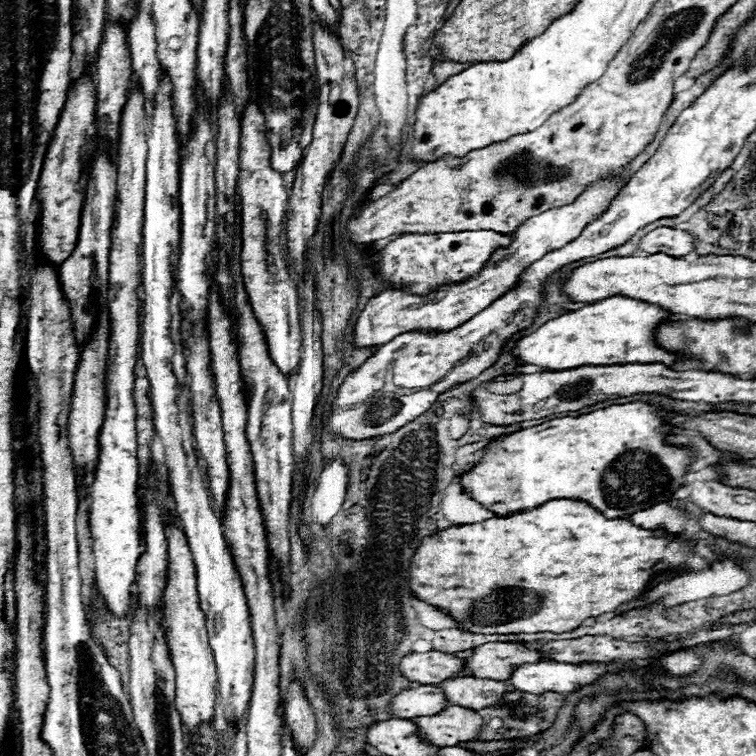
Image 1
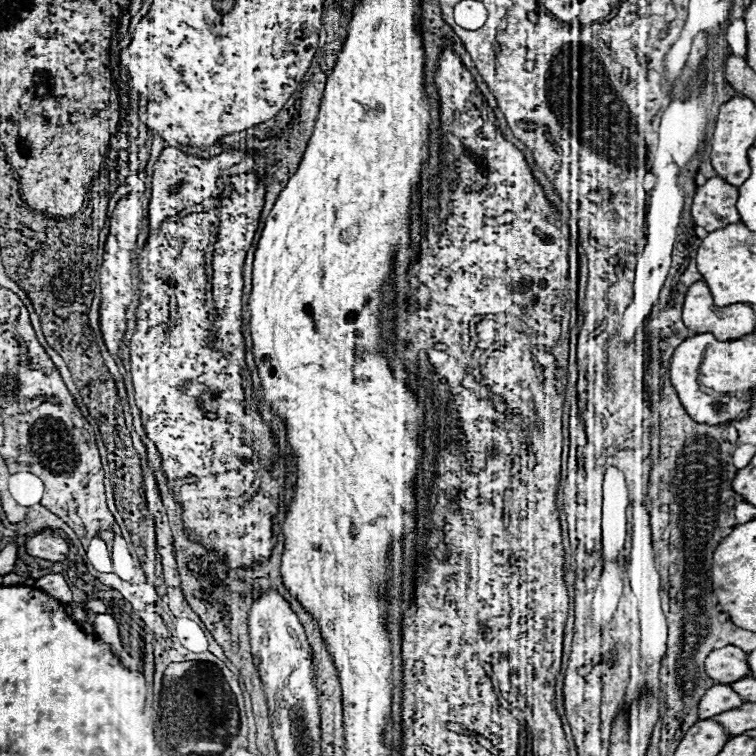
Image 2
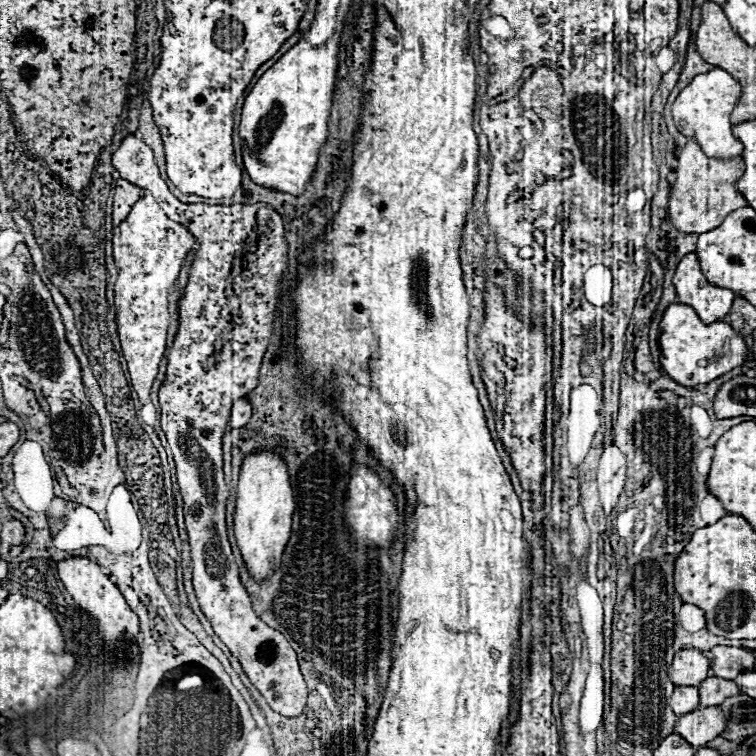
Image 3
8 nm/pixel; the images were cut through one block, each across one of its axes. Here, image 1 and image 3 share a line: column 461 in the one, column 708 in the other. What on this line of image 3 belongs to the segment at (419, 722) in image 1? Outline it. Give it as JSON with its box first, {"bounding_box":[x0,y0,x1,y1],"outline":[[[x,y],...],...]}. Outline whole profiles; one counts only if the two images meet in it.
{"bounding_box":[676,706,726,746],"outline":[[[706,706],[694,712],[680,716],[676,724],[676,732],[684,736],[692,746],[704,746],[716,736],[720,736],[726,728],[726,718],[720,706]]]}

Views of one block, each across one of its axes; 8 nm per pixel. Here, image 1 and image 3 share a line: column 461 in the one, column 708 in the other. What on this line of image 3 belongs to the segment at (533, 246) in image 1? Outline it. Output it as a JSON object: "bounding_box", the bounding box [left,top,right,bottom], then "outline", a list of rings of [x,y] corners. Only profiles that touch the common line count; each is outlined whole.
{"bounding_box":[674,254,734,324],"outline":[[[686,254],[674,274],[678,302],[692,306],[704,324],[714,324],[726,318],[732,308],[734,292],[708,284],[696,254]]]}

